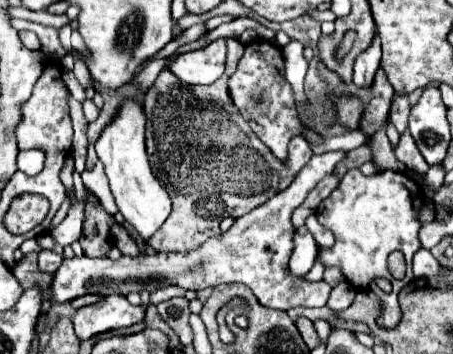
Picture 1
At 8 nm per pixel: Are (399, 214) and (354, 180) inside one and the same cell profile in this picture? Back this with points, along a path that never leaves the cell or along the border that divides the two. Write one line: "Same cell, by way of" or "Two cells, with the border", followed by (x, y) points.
Same cell, by way of (384, 186)

